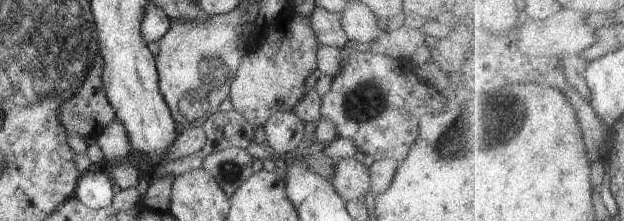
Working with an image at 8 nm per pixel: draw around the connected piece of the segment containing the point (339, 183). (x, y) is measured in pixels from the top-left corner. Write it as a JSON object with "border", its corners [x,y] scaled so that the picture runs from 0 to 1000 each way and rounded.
{"border":[[[563,710],[538,719],[537,792],[529,828],[550,914],[583,905],[593,864],[590,756]]]}

